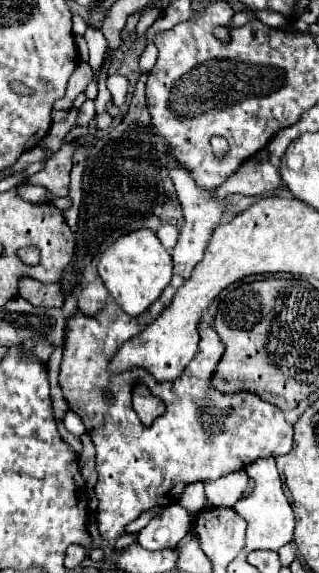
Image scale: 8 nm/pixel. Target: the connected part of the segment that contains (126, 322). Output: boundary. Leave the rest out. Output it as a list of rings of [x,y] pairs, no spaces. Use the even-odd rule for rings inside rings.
[[[111,298],[105,308],[97,316],[85,316],[83,312],[75,312],[73,316],[67,318],[65,324],[65,348],[63,348],[63,362],[61,362],[61,372],[59,372],[59,384],[61,390],[69,402],[69,408],[83,420],[87,432],[91,434],[97,450],[97,486],[95,492],[99,496],[99,508],[97,508],[97,522],[99,522],[99,532],[105,540],[117,540],[129,522],[139,518],[139,514],[153,510],[157,506],[171,506],[179,500],[183,488],[191,482],[203,482],[211,480],[215,476],[223,476],[229,472],[237,472],[247,468],[259,458],[267,456],[281,456],[291,450],[291,438],[293,438],[293,428],[285,420],[283,412],[275,408],[273,404],[261,400],[251,392],[251,398],[247,390],[235,392],[235,394],[225,394],[217,392],[207,384],[211,378],[211,372],[215,370],[219,358],[223,356],[223,342],[219,340],[217,332],[201,320],[199,324],[199,352],[195,354],[195,364],[189,364],[181,376],[169,382],[159,382],[155,380],[145,368],[131,368],[119,374],[109,374],[109,364],[121,344],[131,340],[133,336],[141,334],[143,328],[151,322],[151,316],[145,312],[141,316],[129,316],[119,308],[119,304]],[[135,380],[143,382],[153,396],[163,400],[165,412],[153,420],[153,424],[147,428],[139,420],[137,412],[133,410],[131,404],[131,388]],[[227,408],[233,408],[231,414],[227,414]],[[191,412],[201,414],[203,422],[191,422]]]

